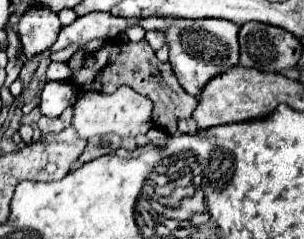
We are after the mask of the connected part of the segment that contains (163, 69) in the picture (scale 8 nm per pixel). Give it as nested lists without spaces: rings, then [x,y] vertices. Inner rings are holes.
[[[107,40],[105,46],[101,46],[97,52],[77,50],[71,60],[67,62],[71,68],[71,82],[81,92],[113,92],[117,86],[125,84],[137,90],[143,96],[149,96],[153,100],[153,122],[159,128],[165,128],[167,134],[177,132],[177,120],[189,118],[191,112],[197,106],[195,98],[189,98],[181,84],[177,82],[173,68],[169,62],[159,62],[151,44],[147,40],[141,42],[121,42],[121,40]]]

